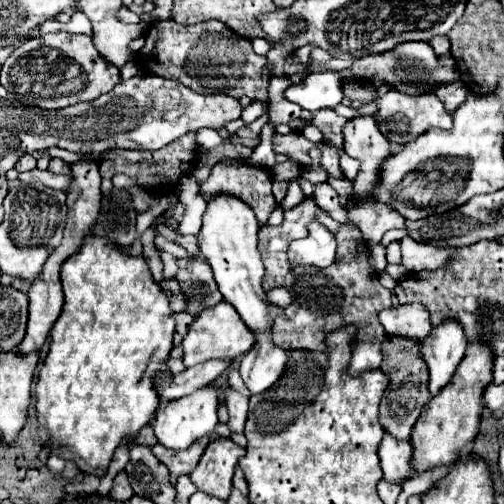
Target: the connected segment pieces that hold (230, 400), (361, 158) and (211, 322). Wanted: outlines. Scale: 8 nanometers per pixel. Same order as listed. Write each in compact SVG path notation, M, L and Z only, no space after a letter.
M225 389L225 403L229 409L229 429L233 433L243 433L245 421L247 421L247 405L249 399L233 389Z
M371 115L347 119L343 125L343 137L345 153L361 163L355 179L355 191L359 197L365 197L379 181L379 165L391 155L391 143L379 133Z
M221 301L215 307L205 309L189 327L187 335L183 337L183 363L187 367L193 367L197 363L209 361L209 359L239 359L239 355L245 355L255 343L255 335L251 335L251 329L239 319L239 313L231 303Z

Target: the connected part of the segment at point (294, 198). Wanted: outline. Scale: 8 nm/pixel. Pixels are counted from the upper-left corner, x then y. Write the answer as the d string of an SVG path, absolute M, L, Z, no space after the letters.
M291 181L291 185L289 185L289 195L285 196L285 199L281 202L281 206L284 211L289 210L299 203L303 203L307 197L305 197L305 193L301 191L301 187L295 183L295 181Z

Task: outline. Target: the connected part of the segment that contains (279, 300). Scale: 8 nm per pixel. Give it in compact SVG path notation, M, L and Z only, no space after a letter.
M277 287L267 292L266 299L269 303L280 307L287 307L293 300L293 295L284 287Z

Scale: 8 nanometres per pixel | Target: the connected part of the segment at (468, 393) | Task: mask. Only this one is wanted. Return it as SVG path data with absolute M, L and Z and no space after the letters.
M469 343L465 357L461 359L451 383L433 395L423 407L423 415L419 415L419 423L413 427L411 445L413 445L413 459L411 465L415 471L425 471L435 465L453 465L459 457L463 457L473 439L479 433L481 413L483 413L483 391L491 383L491 351L483 347L483 343Z

